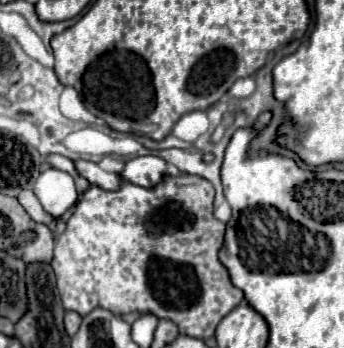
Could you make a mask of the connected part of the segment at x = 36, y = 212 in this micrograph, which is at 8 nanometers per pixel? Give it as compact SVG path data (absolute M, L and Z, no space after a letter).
M21 190L19 196L17 196L19 204L27 210L27 214L31 214L31 218L35 218L37 222L43 222L43 224L49 224L53 220L53 216L49 214L43 214L43 208L39 206L39 200L35 198L33 190Z

